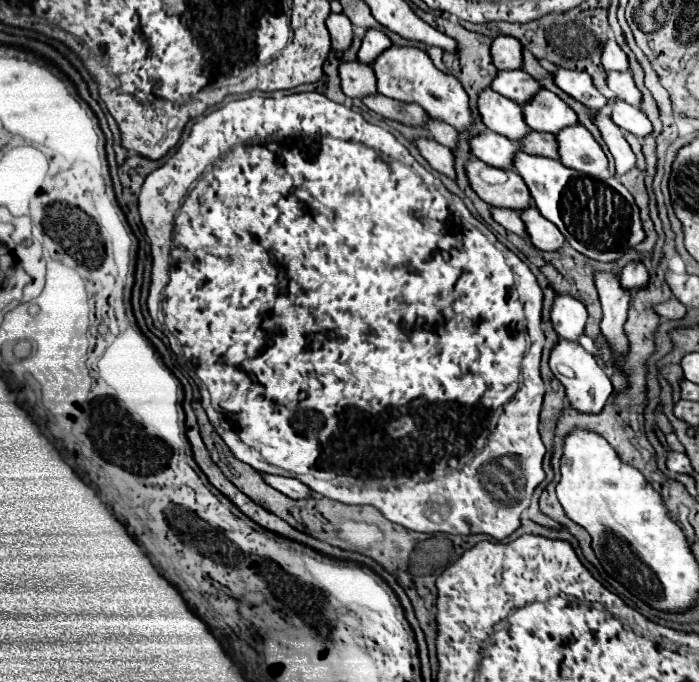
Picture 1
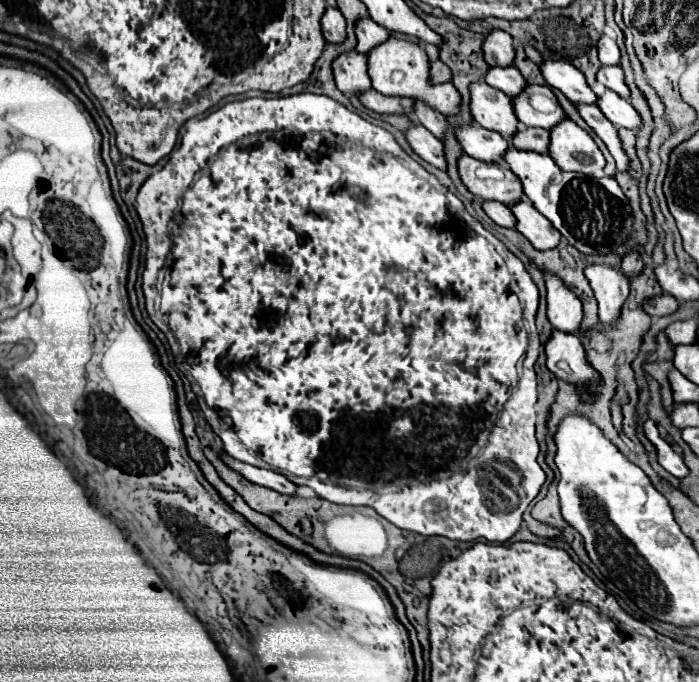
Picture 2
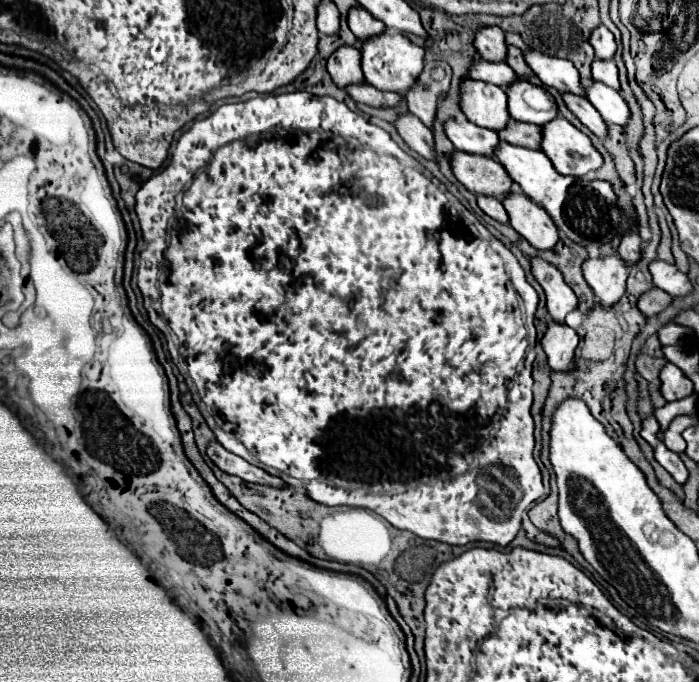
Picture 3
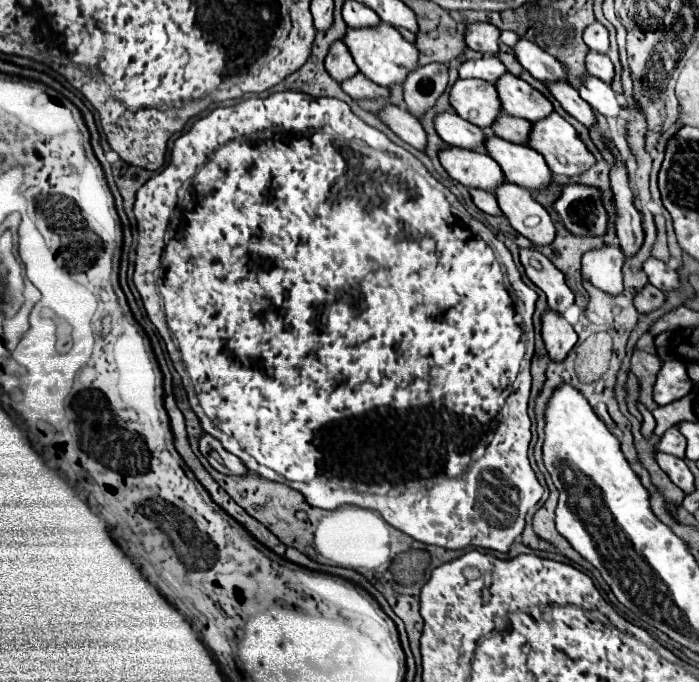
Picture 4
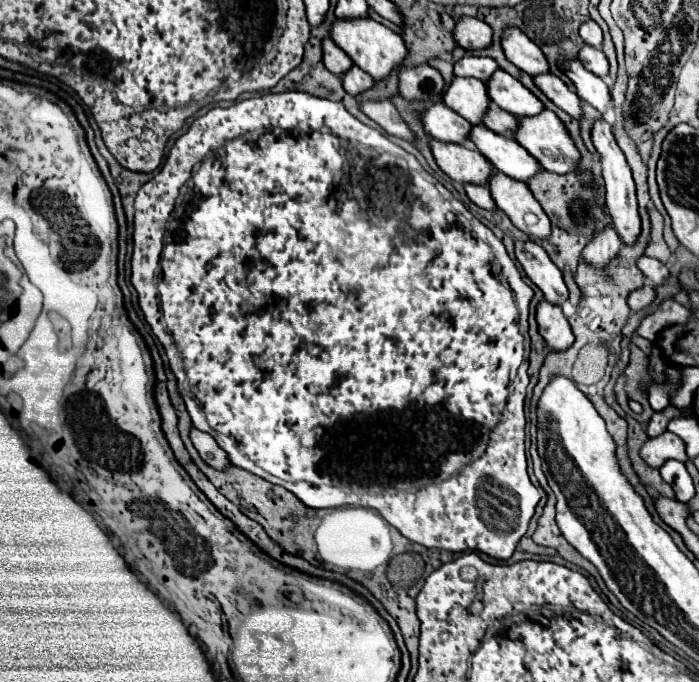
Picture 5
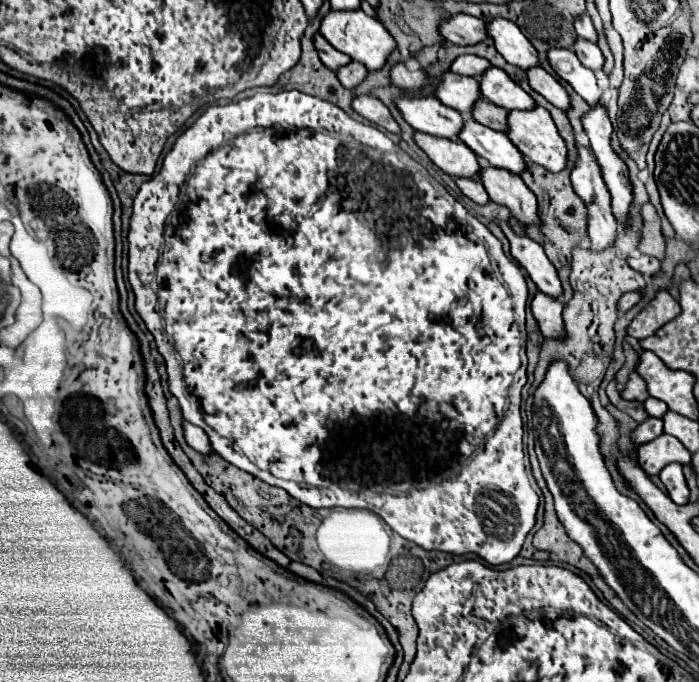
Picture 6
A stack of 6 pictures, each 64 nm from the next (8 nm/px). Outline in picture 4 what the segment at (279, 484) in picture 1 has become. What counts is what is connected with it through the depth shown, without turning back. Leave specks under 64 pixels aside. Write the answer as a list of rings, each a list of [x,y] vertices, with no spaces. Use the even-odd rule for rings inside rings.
[[[202,434],[198,438],[198,448],[200,448],[202,456],[210,462],[210,466],[216,468],[218,472],[222,472],[222,474],[238,474],[238,476],[248,474],[246,466],[234,454],[226,452],[216,438],[212,438],[208,434]]]

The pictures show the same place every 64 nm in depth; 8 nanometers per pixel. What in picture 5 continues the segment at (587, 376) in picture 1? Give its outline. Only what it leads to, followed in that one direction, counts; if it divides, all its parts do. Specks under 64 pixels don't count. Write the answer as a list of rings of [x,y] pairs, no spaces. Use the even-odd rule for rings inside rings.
[[[546,300],[538,302],[538,306],[536,306],[536,322],[538,322],[540,334],[546,340],[548,348],[566,350],[574,342],[574,334],[570,330],[570,324],[568,324],[566,316],[562,314],[560,306],[550,304]]]

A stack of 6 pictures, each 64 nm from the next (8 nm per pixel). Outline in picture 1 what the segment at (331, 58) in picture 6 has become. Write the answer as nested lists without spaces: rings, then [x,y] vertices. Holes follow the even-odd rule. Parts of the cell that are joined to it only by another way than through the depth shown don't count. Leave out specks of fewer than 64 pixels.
[[[360,60],[340,62],[340,84],[348,98],[364,98],[368,94],[376,94],[376,76],[372,68],[368,64],[360,64]]]

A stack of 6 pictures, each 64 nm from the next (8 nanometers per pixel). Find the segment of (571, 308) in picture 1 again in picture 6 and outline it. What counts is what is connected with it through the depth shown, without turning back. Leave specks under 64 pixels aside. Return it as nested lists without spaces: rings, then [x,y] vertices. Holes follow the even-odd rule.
[[[508,232],[506,238],[510,240],[510,254],[528,272],[538,290],[552,298],[562,298],[562,284],[558,280],[556,268],[546,258],[542,246],[528,236],[516,236],[514,232]]]

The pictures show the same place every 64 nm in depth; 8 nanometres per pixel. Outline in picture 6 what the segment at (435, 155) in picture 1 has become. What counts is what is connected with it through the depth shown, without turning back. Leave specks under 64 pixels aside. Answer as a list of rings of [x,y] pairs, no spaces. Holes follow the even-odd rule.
[[[364,94],[364,96],[354,96],[352,98],[352,110],[358,112],[360,116],[368,118],[370,122],[386,128],[388,132],[394,132],[394,134],[400,134],[400,128],[396,124],[396,120],[392,118],[390,110],[374,96],[370,94]]]

